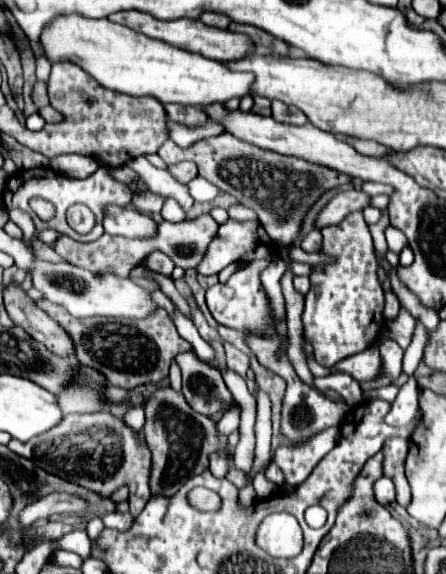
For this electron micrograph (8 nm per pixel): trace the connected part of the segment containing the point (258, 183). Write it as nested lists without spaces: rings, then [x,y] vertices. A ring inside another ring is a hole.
[[[230,133],[198,141],[188,149],[178,147],[174,141],[166,141],[160,147],[158,155],[168,165],[194,161],[198,165],[200,177],[204,177],[218,189],[234,195],[242,205],[256,211],[266,233],[276,241],[278,247],[292,245],[300,237],[304,215],[320,199],[320,195],[330,191],[332,187],[340,187],[352,181],[352,177],[346,173],[338,173],[334,169],[302,161],[298,157],[286,157],[274,151],[260,149],[256,145],[236,139]]]

